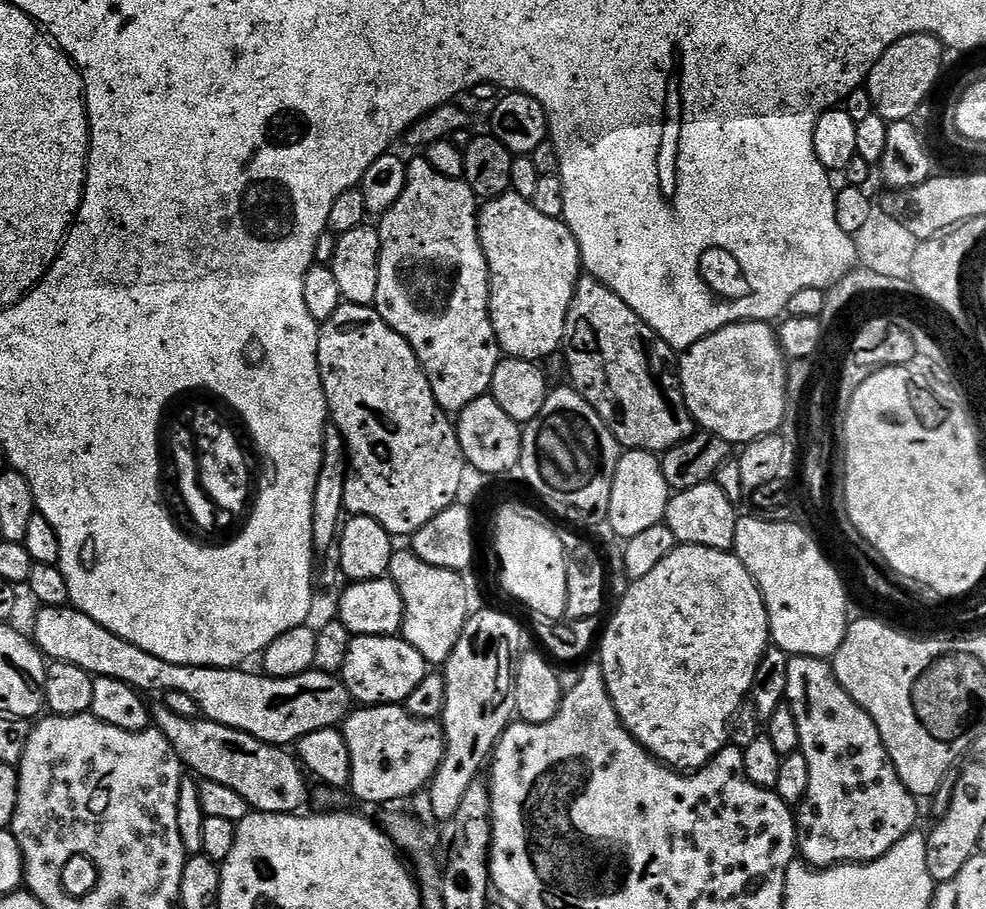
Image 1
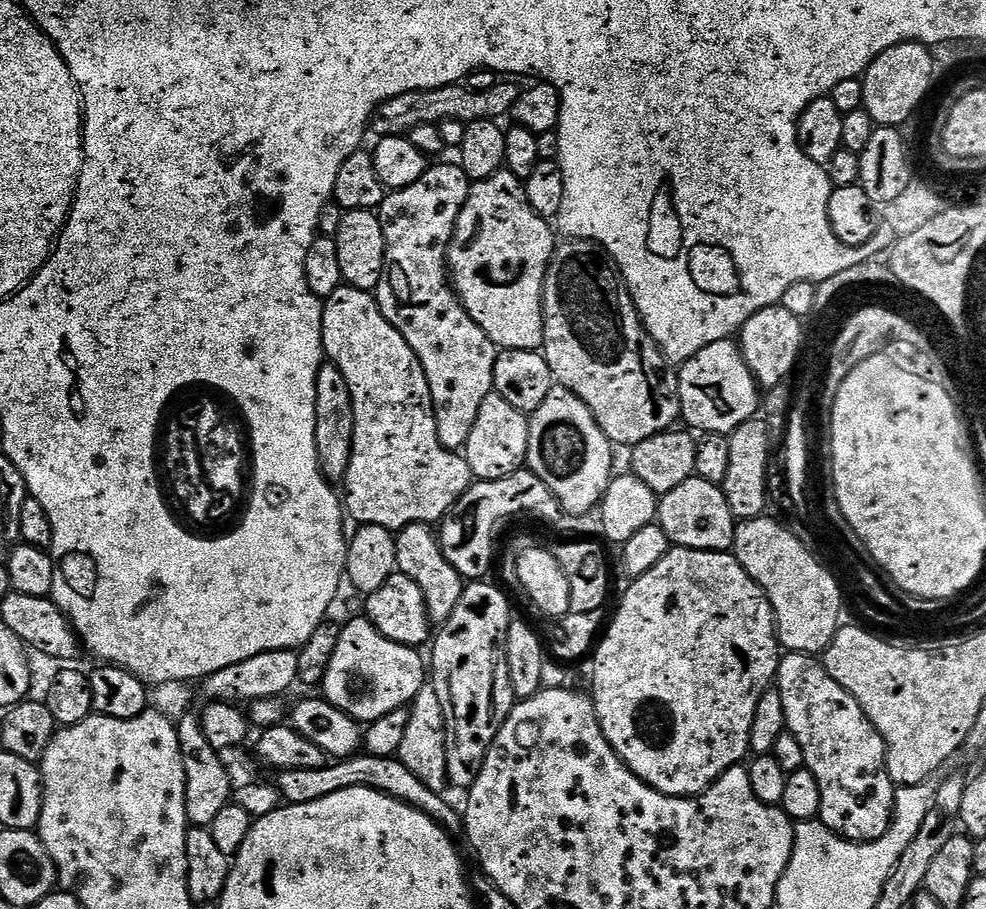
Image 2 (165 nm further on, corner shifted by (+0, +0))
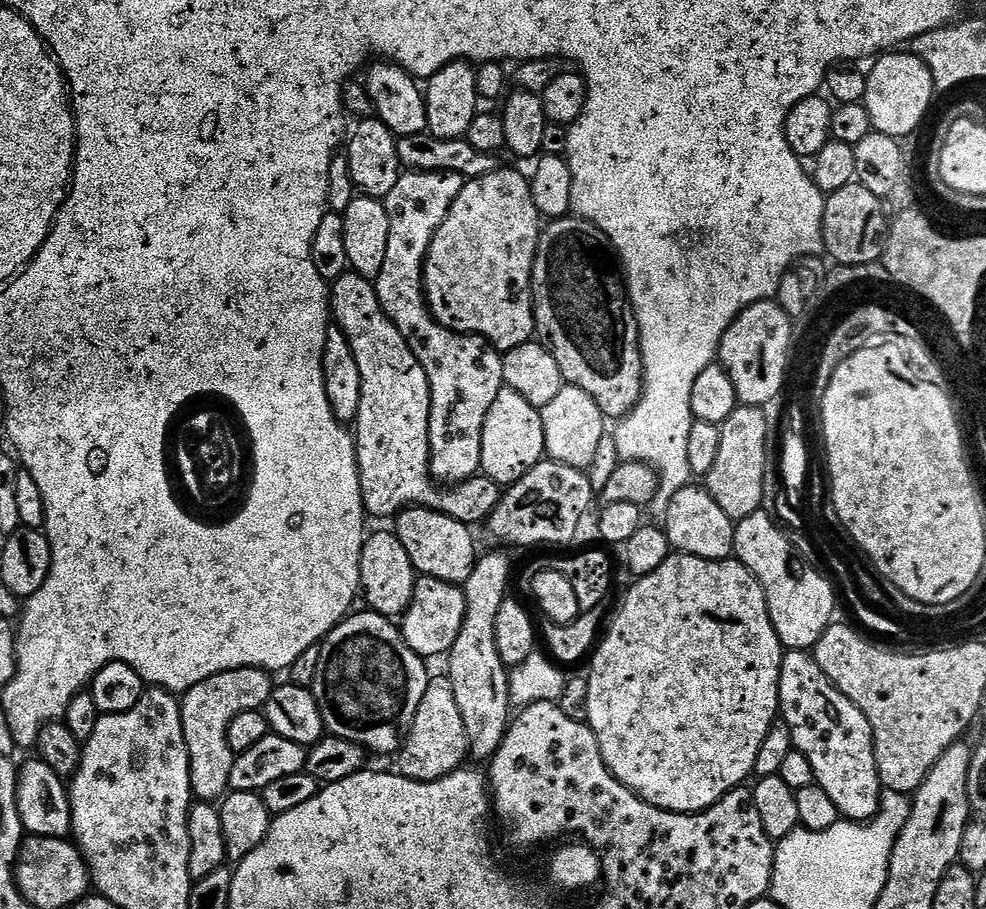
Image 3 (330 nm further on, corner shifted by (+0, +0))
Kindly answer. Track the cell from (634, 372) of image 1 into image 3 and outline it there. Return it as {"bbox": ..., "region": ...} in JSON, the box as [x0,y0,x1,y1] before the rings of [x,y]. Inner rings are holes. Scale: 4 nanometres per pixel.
{"bbox":[532,214,644,418],"region":[[[569,214],[551,221],[541,231],[536,247],[532,267],[532,313],[536,319],[535,335],[558,362],[565,381],[586,390],[586,394],[598,402],[605,418],[623,418],[639,404],[644,392],[644,363],[640,357],[638,329],[625,288],[626,280],[613,256],[614,249],[604,233],[587,220]]]}

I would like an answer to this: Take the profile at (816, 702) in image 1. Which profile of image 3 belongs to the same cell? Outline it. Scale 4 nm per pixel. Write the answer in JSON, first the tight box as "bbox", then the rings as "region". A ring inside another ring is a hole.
{"bbox":[780,651,882,822],"region":[[[785,651],[784,661],[780,663],[780,716],[790,728],[793,749],[810,758],[816,783],[822,790],[826,790],[826,794],[830,794],[830,799],[834,806],[838,806],[841,817],[857,822],[872,819],[880,810],[882,795],[880,775],[876,769],[872,727],[866,714],[862,714],[862,710],[858,710],[858,706],[854,706],[854,702],[850,702],[846,694],[838,691],[830,678],[826,678],[826,674],[817,666],[815,655],[807,651]]]}

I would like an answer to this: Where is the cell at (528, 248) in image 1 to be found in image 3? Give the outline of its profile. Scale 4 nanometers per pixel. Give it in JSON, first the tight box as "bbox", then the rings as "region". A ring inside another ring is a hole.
{"bbox":[424,167,542,350],"region":[[[501,167],[499,170],[485,176],[471,177],[465,183],[464,189],[458,194],[458,198],[454,198],[454,202],[450,206],[442,226],[434,234],[428,257],[424,259],[424,294],[428,307],[432,315],[436,317],[436,321],[444,328],[451,328],[453,332],[483,336],[489,345],[497,350],[517,348],[533,339],[536,331],[536,319],[532,313],[532,267],[534,266],[536,247],[540,241],[540,233],[542,231],[542,217],[539,210],[534,206],[532,185],[529,177],[525,173],[523,176],[520,172],[511,172],[510,169],[503,168]]]}

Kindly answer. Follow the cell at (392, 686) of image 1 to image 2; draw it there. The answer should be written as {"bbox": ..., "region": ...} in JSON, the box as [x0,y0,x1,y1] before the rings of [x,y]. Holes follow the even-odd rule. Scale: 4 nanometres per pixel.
{"bbox":[322,618,426,726],"region":[[[367,618],[352,620],[345,623],[341,630],[338,646],[334,656],[330,659],[329,668],[325,672],[322,683],[322,696],[329,704],[345,712],[351,720],[367,726],[378,718],[386,718],[394,710],[411,705],[416,695],[426,683],[426,660],[420,657],[421,653],[405,644],[390,642]]]}

